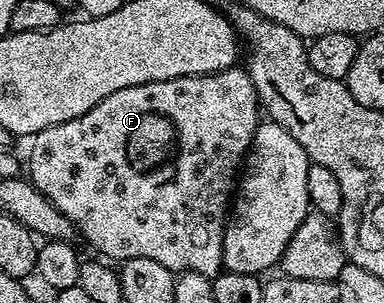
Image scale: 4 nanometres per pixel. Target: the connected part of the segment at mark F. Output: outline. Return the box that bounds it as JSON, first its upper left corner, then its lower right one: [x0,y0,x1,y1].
[27,68,259,279]

